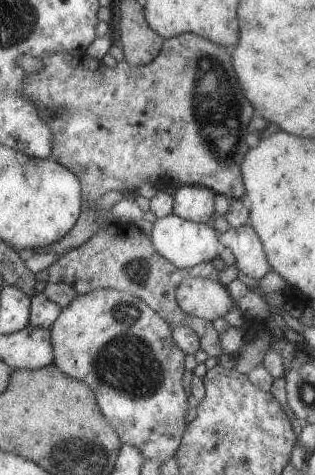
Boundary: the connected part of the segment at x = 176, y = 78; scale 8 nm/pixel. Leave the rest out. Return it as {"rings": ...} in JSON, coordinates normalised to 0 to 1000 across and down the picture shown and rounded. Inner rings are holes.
{"rings":[[[568,72],[521,84],[511,112],[460,139],[422,139],[394,124],[365,141],[337,141],[324,126],[295,122],[260,103],[229,103],[156,114],[133,128],[133,145],[117,154],[83,156],[70,168],[70,200],[114,223],[124,248],[156,267],[168,284],[162,333],[229,358],[254,379],[263,423],[302,425],[346,402],[435,408],[460,385],[486,394],[521,396],[530,387],[552,394],[625,389],[660,396],[683,408],[708,408],[727,419],[775,421],[781,406],[768,377],[768,345],[790,309],[778,301],[778,280],[790,280],[790,255],[803,246],[803,221],[784,213],[771,187],[759,187],[756,166],[740,158],[737,116],[730,103],[676,91],[625,72]]]}

